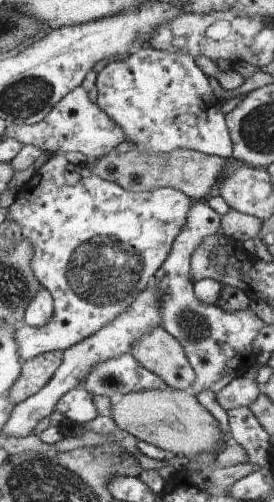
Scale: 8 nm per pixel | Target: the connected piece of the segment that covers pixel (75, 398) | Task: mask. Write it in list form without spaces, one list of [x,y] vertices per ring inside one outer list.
[[[82,387],[70,389],[61,400],[58,401],[57,409],[68,421],[73,424],[89,423],[97,416],[92,395]]]

